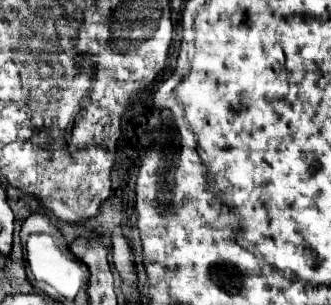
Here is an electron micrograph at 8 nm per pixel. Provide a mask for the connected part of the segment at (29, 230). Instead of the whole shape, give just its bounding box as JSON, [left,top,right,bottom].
[21,212,63,240]

